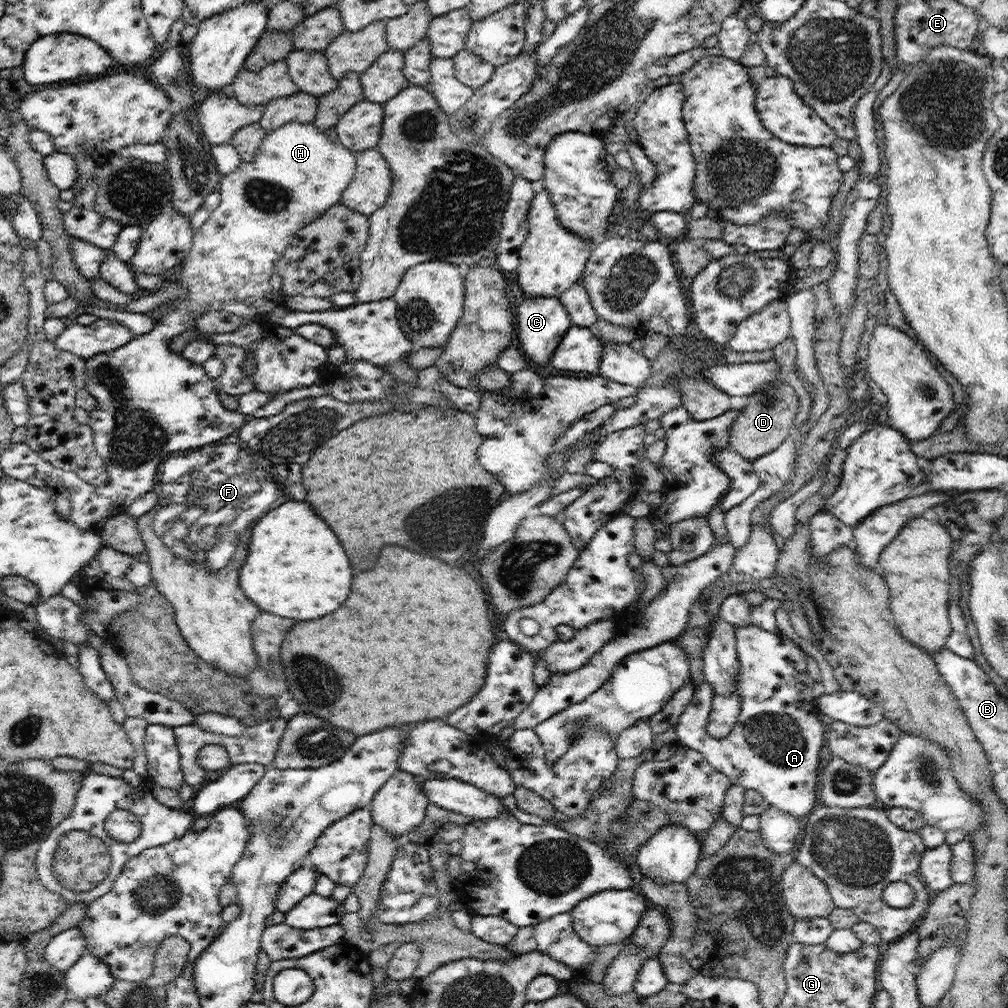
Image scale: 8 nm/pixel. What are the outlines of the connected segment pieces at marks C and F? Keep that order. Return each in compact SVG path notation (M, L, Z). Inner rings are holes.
M528 296L516 308L515 340L534 367L548 366L566 331L573 326L568 310L559 297Z
M236 434L236 436L228 436L228 438L221 438L220 442L216 442L214 456L210 456L210 446L200 446L198 450L188 452L188 454L184 454L184 456L170 455L163 462L160 472L158 472L155 479L157 486L159 486L157 490L160 491L160 500L156 501L156 506L152 508L152 510L149 510L144 516L141 516L137 520L137 527L140 531L142 540L145 542L145 550L149 557L153 584L174 607L177 625L188 643L188 646L209 665L214 665L216 668L226 673L246 679L247 674L252 672L258 664L258 657L253 647L251 624L258 618L260 608L254 606L254 602L250 602L250 600L244 596L242 588L238 586L238 572L240 572L240 568L244 566L246 554L248 554L248 544L244 544L244 542L238 544L238 536L242 534L244 524L250 524L254 518L260 518L262 514L268 512L270 504L276 500L276 496L280 494L280 490L276 490L276 478L274 478L274 474L272 474L272 467L268 468L268 462L266 462L266 466L264 466L264 460L262 460L258 454L254 454L252 450L246 452L246 444L242 444L242 446L240 446L240 444L234 444L234 442L238 442L238 440L240 440L238 434Z

